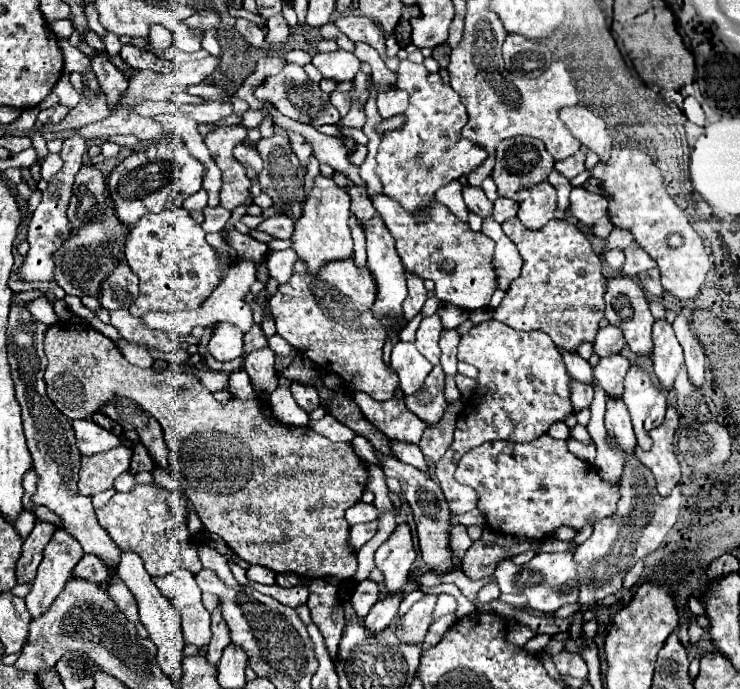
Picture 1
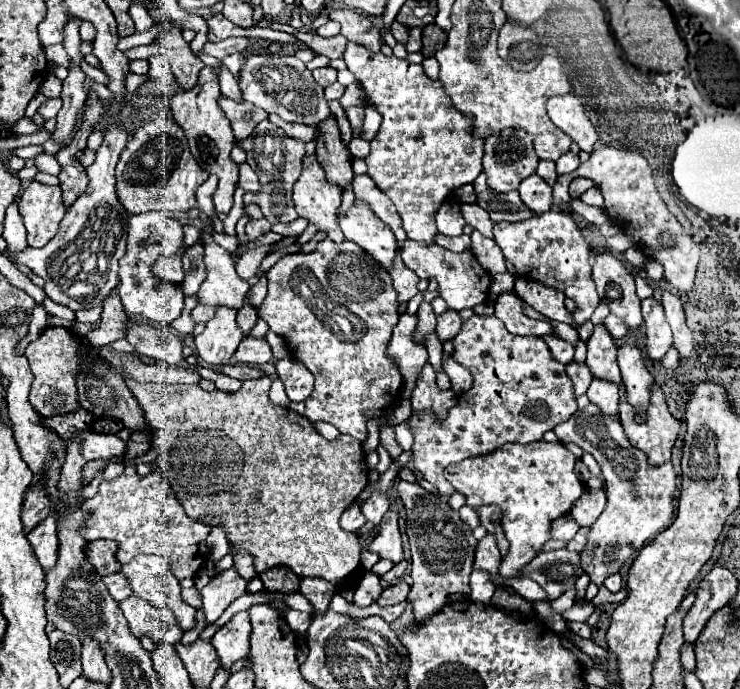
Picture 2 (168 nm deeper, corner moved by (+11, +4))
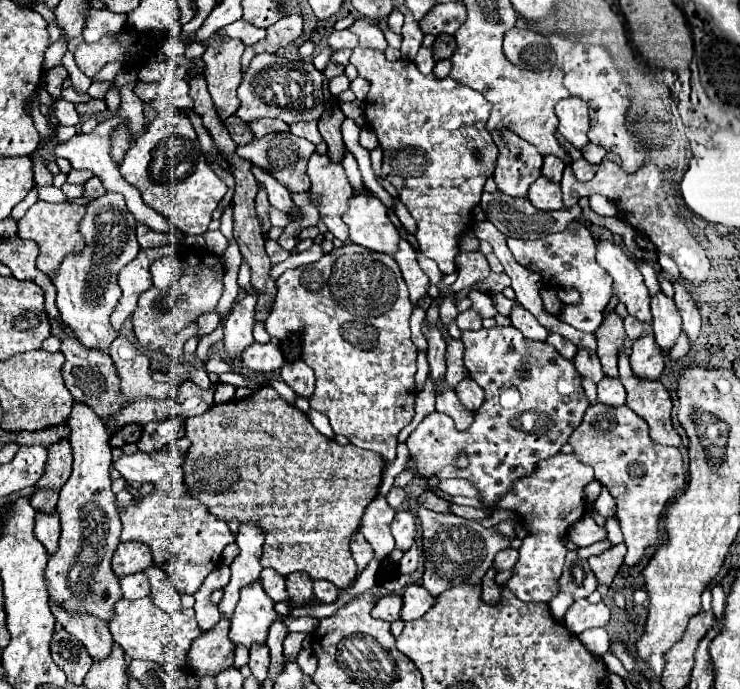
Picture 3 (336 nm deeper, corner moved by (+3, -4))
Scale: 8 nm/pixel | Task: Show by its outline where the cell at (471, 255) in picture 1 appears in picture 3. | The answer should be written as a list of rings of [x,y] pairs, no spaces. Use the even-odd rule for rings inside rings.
[[[471,290],[467,294],[467,298],[471,300],[471,310],[479,312],[481,318],[493,318],[497,314],[495,306],[493,306],[493,300],[487,292],[481,292],[481,290]]]

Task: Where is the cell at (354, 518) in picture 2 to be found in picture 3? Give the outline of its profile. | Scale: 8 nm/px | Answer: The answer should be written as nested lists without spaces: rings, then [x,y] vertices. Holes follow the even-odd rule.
[[[361,532],[353,534],[353,538],[351,538],[351,552],[353,552],[353,558],[357,560],[359,572],[363,572],[367,562],[373,558],[373,548],[371,548],[371,544],[367,542],[367,538]]]

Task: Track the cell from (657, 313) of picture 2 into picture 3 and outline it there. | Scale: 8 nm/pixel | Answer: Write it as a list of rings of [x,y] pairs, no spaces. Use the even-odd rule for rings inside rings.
[[[663,292],[651,298],[651,312],[653,312],[653,334],[657,344],[663,350],[671,350],[681,334],[681,316],[673,298],[667,298]]]

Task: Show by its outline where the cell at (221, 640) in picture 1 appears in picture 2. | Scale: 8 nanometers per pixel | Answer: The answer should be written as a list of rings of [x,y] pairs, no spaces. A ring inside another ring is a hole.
[[[235,568],[213,576],[211,582],[201,590],[207,624],[217,622],[225,608],[243,594],[247,594],[247,580],[243,580]]]

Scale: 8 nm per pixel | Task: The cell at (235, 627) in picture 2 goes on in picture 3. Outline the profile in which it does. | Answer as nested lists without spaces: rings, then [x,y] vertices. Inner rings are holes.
[[[255,582],[241,590],[235,614],[231,618],[229,638],[235,646],[251,648],[253,644],[265,644],[267,630],[277,618],[273,600],[263,592],[261,584]]]

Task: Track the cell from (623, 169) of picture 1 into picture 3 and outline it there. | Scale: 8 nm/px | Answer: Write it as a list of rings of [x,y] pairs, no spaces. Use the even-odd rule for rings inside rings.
[[[603,158],[599,164],[599,170],[597,170],[597,176],[593,176],[593,180],[589,180],[589,182],[575,180],[571,166],[567,166],[563,172],[561,190],[563,190],[563,204],[565,206],[577,204],[579,198],[583,198],[583,192],[601,192],[603,196],[613,200],[621,218],[625,218],[637,232],[645,234],[655,244],[657,252],[667,254],[675,260],[675,264],[679,266],[681,278],[685,280],[687,286],[699,286],[709,276],[709,258],[707,258],[705,250],[689,234],[689,230],[681,222],[681,218],[667,212],[663,180],[661,180],[661,172],[657,170],[657,166],[645,164],[637,172],[629,174],[621,168],[619,162]]]

